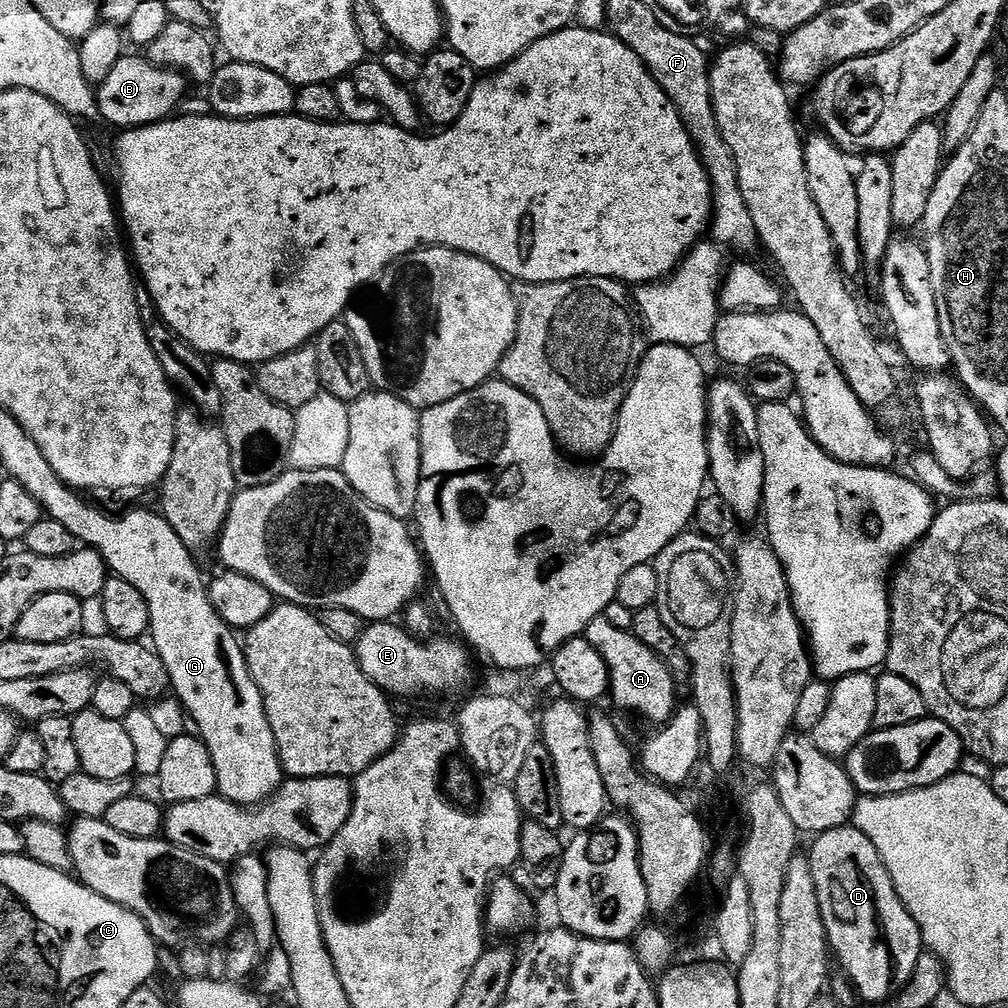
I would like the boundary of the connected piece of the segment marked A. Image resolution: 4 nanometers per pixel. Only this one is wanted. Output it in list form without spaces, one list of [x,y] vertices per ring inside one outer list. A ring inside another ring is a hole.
[[[604,616],[594,618],[584,631],[585,640],[602,654],[602,662],[608,667],[608,683],[610,685],[610,700],[628,712],[637,712],[645,716],[652,726],[663,726],[672,718],[678,707],[676,692],[678,685],[670,674],[666,662],[654,654],[648,646],[642,646],[631,631],[620,630]]]

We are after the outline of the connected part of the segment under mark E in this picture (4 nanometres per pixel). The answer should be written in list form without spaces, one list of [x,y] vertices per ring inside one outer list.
[[[369,623],[354,645],[356,657],[366,678],[370,678],[370,682],[377,684],[389,697],[420,696],[423,692],[460,692],[471,682],[473,657],[459,639],[423,640],[397,624]]]

